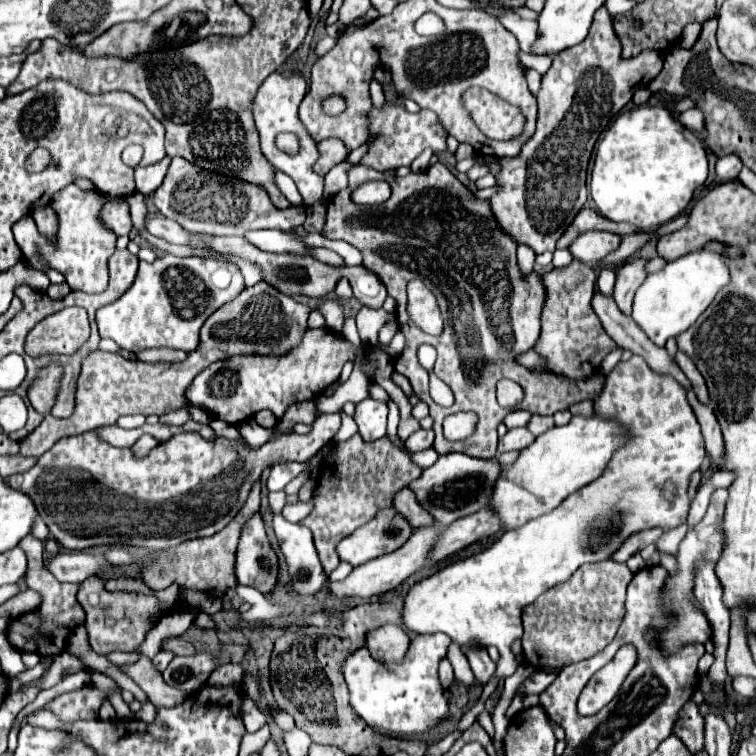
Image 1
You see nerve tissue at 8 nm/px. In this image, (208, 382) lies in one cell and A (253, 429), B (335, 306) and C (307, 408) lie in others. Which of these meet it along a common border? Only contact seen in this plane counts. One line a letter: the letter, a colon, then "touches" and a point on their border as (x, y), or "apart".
A: touches (245, 420)
B: touches (333, 330)
C: touches (296, 403)

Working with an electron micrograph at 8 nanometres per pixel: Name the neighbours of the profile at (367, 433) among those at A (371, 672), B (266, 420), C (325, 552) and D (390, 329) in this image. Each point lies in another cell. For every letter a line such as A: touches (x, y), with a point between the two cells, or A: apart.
A: apart
B: apart
C: touches (371, 440)
D: apart

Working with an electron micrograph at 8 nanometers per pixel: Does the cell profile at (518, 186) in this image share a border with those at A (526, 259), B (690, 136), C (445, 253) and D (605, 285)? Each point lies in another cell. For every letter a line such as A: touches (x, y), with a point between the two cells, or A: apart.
A: touches (529, 247)
B: touches (606, 130)
C: touches (499, 223)
D: apart

